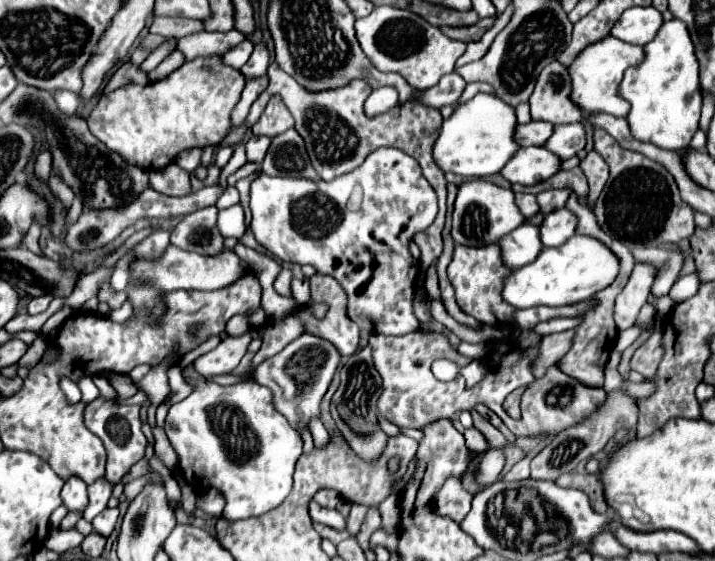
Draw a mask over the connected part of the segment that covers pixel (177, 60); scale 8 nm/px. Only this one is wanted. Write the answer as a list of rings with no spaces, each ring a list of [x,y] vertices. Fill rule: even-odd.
[[[175,49],[171,55],[167,55],[153,71],[149,71],[149,81],[159,81],[161,77],[167,77],[169,73],[173,73],[175,69],[179,69],[185,63],[185,55]]]

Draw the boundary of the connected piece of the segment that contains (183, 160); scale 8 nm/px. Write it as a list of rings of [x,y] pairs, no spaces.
[[[191,149],[191,151],[185,151],[185,153],[181,153],[181,157],[177,159],[177,165],[181,165],[185,171],[193,171],[195,167],[199,167],[201,165],[201,153],[203,153],[203,149]]]

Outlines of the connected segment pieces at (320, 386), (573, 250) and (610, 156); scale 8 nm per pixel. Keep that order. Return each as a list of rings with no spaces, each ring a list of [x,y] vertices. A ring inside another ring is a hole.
[[[307,333],[291,341],[275,357],[263,361],[255,369],[255,381],[273,391],[275,409],[279,409],[279,413],[283,413],[291,425],[307,425],[311,417],[319,415],[319,403],[333,379],[339,359],[341,355],[333,347],[333,343]]]
[[[573,235],[565,245],[543,249],[543,253],[533,261],[533,265],[525,265],[515,269],[505,281],[505,301],[515,309],[527,309],[537,305],[559,307],[573,305],[579,301],[591,299],[595,293],[609,287],[619,273],[619,257],[599,239],[589,235]]]
[[[597,129],[593,133],[593,143],[595,151],[605,159],[611,171],[607,185],[593,207],[597,223],[601,225],[601,229],[605,229],[605,233],[617,237],[629,249],[635,249],[639,245],[659,247],[679,243],[695,233],[697,225],[693,219],[693,209],[685,205],[685,201],[681,201],[673,175],[661,163],[651,161],[637,151],[623,149],[603,129]]]

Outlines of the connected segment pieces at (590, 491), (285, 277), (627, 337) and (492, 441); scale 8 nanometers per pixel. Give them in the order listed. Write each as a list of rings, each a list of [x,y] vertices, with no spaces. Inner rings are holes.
[[[569,473],[565,477],[559,477],[557,483],[561,487],[573,487],[573,489],[579,489],[583,493],[587,493],[591,505],[593,505],[593,511],[595,513],[607,513],[609,505],[605,503],[605,491],[603,491],[603,481],[599,475],[579,475],[579,473]]]
[[[283,269],[279,273],[279,277],[275,279],[275,291],[281,293],[283,297],[293,297],[293,293],[291,293],[291,281],[293,281],[293,271],[291,269]]]
[[[636,326],[630,327],[626,330],[618,331],[617,342],[615,339],[613,350],[619,352],[624,351],[628,346],[633,343],[633,341],[636,340],[636,338],[640,335],[641,332],[642,328]]]
[[[475,409],[471,411],[471,415],[473,415],[473,421],[475,421],[475,427],[485,435],[485,439],[487,439],[487,443],[489,443],[491,447],[507,447],[505,437],[503,437],[489,421],[485,421]]]

